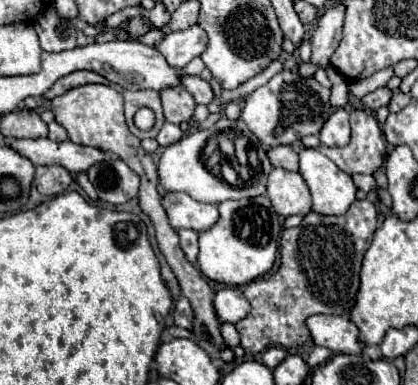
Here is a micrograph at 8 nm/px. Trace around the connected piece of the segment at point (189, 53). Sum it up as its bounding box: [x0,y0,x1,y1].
[157,25,205,69]

